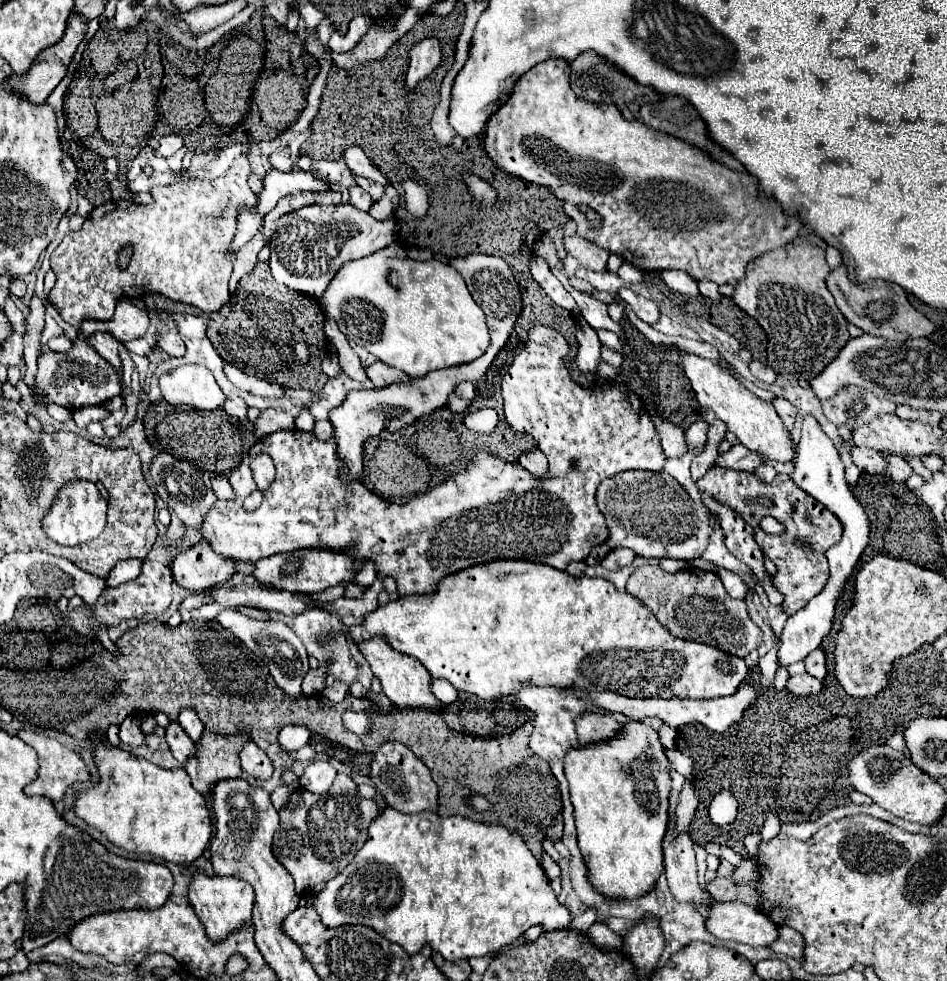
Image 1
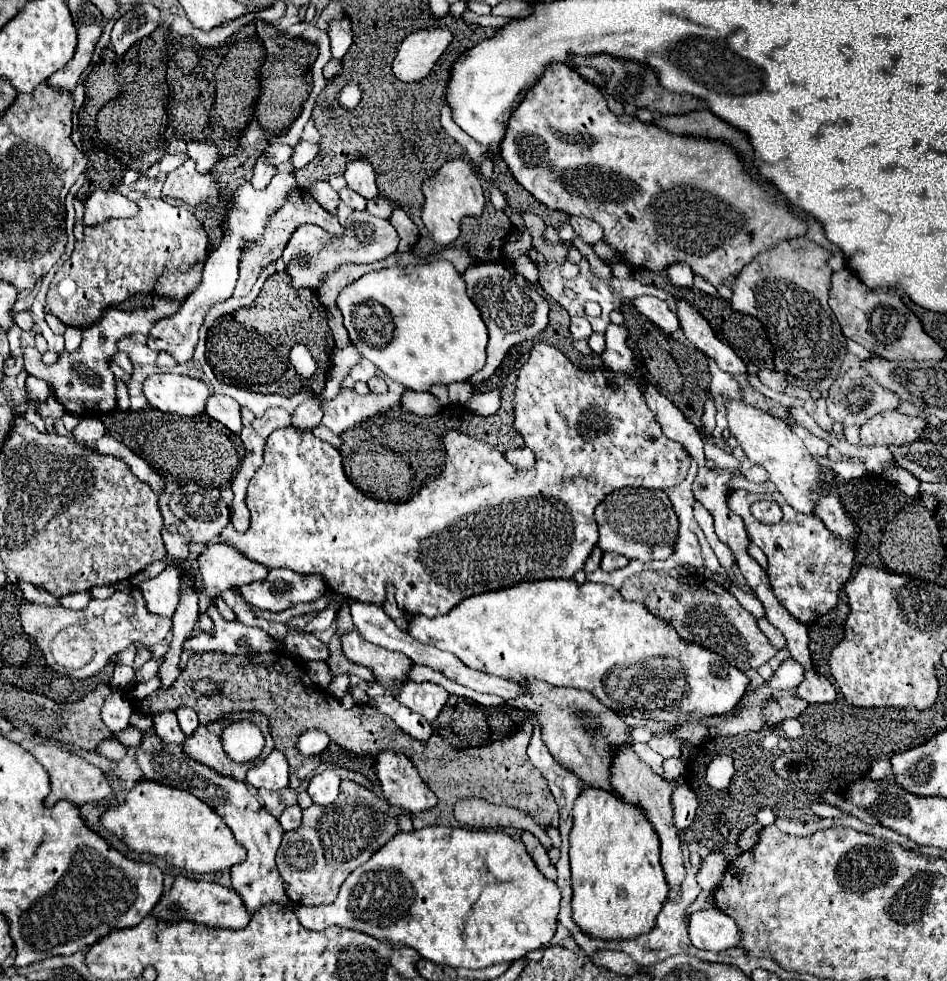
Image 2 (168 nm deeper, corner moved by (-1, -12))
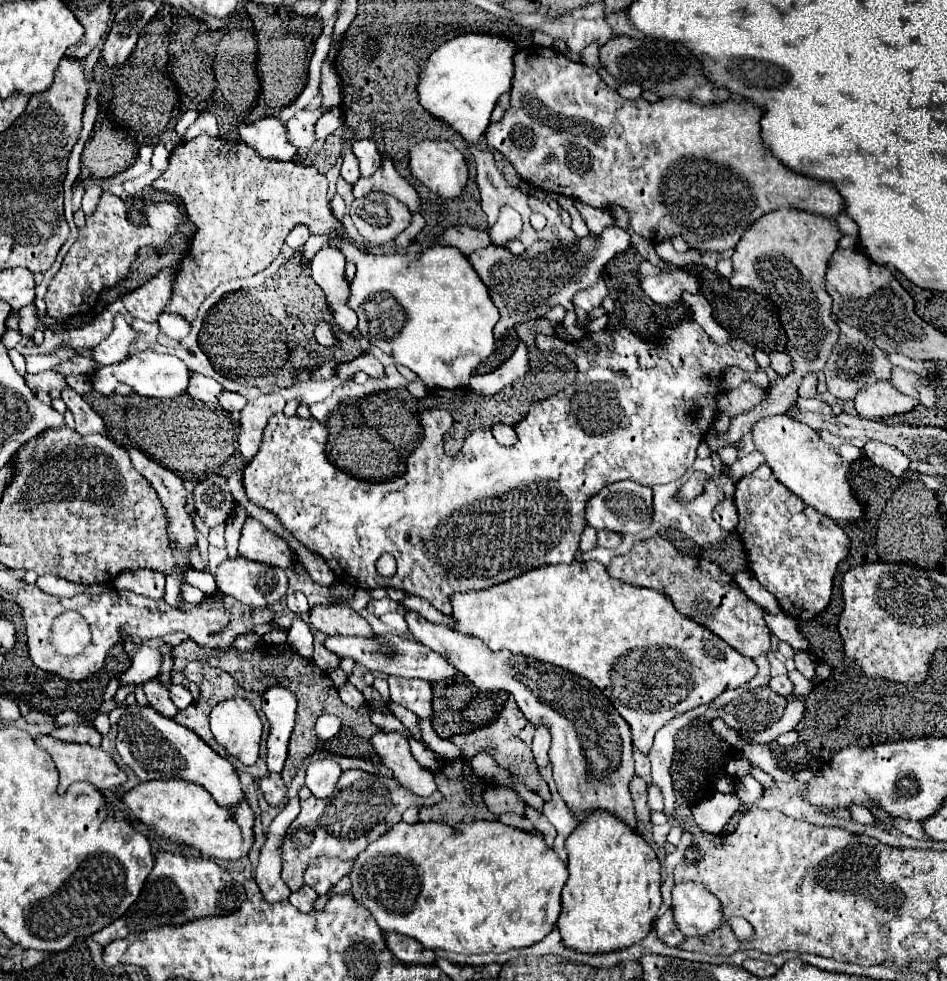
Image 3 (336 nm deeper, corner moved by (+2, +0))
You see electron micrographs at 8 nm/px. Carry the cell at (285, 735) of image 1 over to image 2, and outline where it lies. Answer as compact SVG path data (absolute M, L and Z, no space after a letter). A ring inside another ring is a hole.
M318 729L302 733L298 739L298 751L302 755L320 755L324 749L328 749L328 745L330 745L330 737Z

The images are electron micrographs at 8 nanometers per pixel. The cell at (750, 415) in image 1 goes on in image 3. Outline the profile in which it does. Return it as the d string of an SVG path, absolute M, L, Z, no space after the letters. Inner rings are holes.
M771 415L757 421L751 433L755 449L765 455L765 463L771 467L775 479L803 499L803 503L831 517L833 521L857 521L863 517L863 509L855 501L847 481L849 463L841 461L837 451L829 447L817 431L789 419L787 415Z

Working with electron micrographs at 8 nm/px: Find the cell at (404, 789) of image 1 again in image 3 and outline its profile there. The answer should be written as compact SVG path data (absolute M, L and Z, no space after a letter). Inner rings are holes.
M381 731L371 737L371 743L379 753L383 765L393 771L393 777L399 781L399 785L421 797L429 797L437 791L435 779L415 761L403 735Z

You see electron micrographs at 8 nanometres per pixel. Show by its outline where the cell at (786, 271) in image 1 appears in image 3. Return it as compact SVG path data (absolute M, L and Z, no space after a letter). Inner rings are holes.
M779 209L755 221L755 225L743 233L731 257L731 287L765 295L775 303L779 319L787 323L785 353L791 353L793 369L799 369L799 375L823 371L827 357L839 339L839 327L831 315L831 297L825 291L827 265L839 239L841 233L831 219L797 209Z

